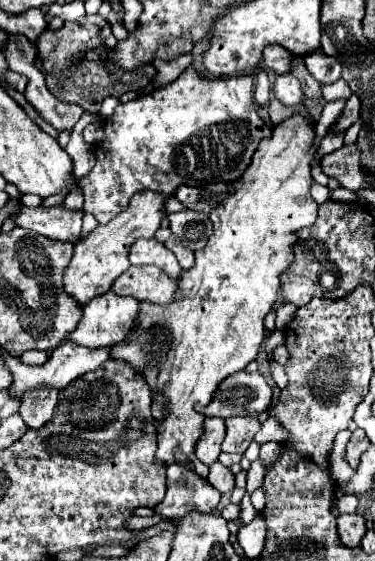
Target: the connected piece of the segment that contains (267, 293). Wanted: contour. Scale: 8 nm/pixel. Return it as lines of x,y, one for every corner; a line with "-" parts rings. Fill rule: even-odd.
292,115
274,127
272,137
260,141
252,163
232,185
234,191
226,195
220,205
216,205
216,209
212,209
210,221
214,225
214,235
208,239
204,249
194,253
196,265
190,271
182,271
176,301
170,305
150,305
148,301
142,301
138,313
140,325
128,335
126,343
114,345
110,349
112,359
136,365
148,381
150,389
154,393
160,391
168,401
168,415
162,423
156,423
156,461
160,463
170,465
174,461
174,449
180,447
182,453
194,463
194,471
202,478
208,476
208,467
194,455
194,445
204,431
204,415
194,411
194,405
206,407
220,381
236,371
242,371
258,355
266,331
264,317
270,313
270,309
274,309
278,301
280,275
294,261
294,245
298,241
296,231
304,225
312,225
318,217
318,205
310,195
312,161
318,151
314,137
314,121
306,119
304,115

